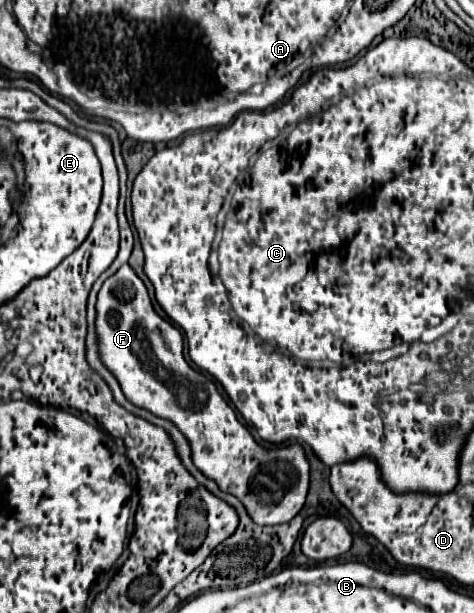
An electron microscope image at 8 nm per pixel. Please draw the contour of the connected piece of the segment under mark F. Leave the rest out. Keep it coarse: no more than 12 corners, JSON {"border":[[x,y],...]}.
{"border":[[129,265],[97,297],[101,363],[171,421],[257,525],[309,489],[299,443],[261,447],[183,357]]}

